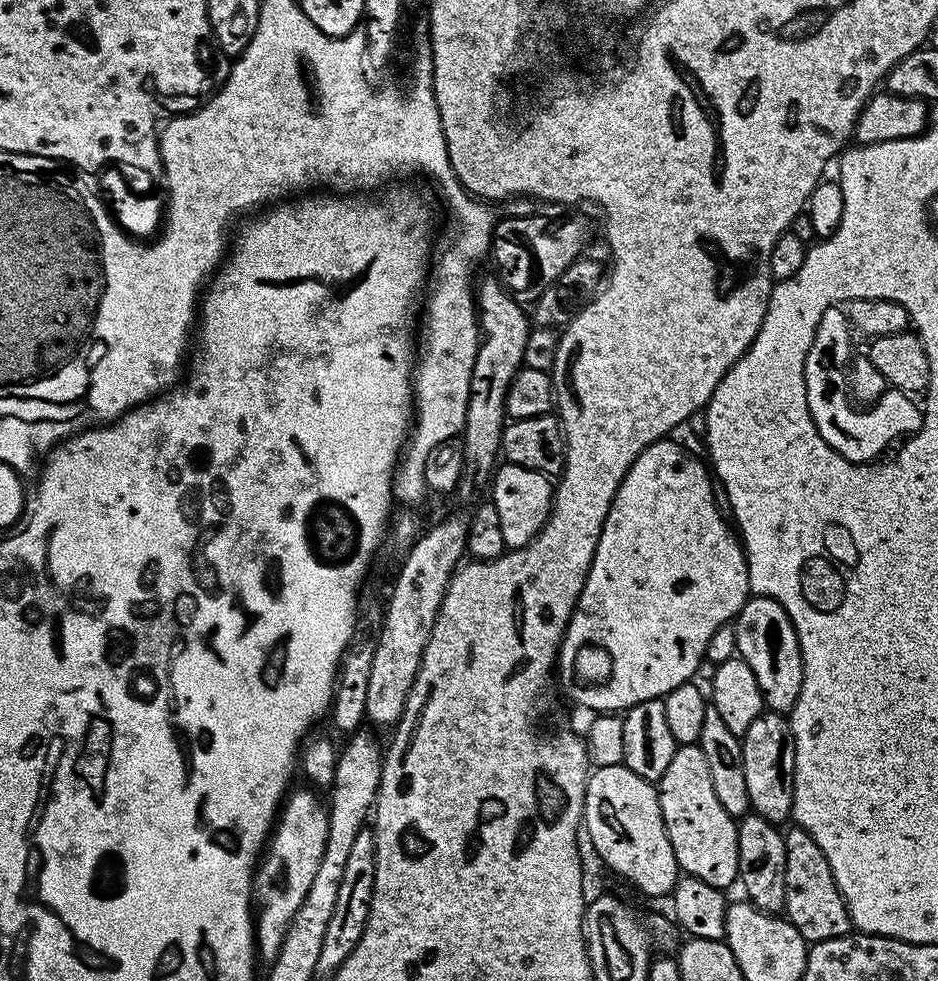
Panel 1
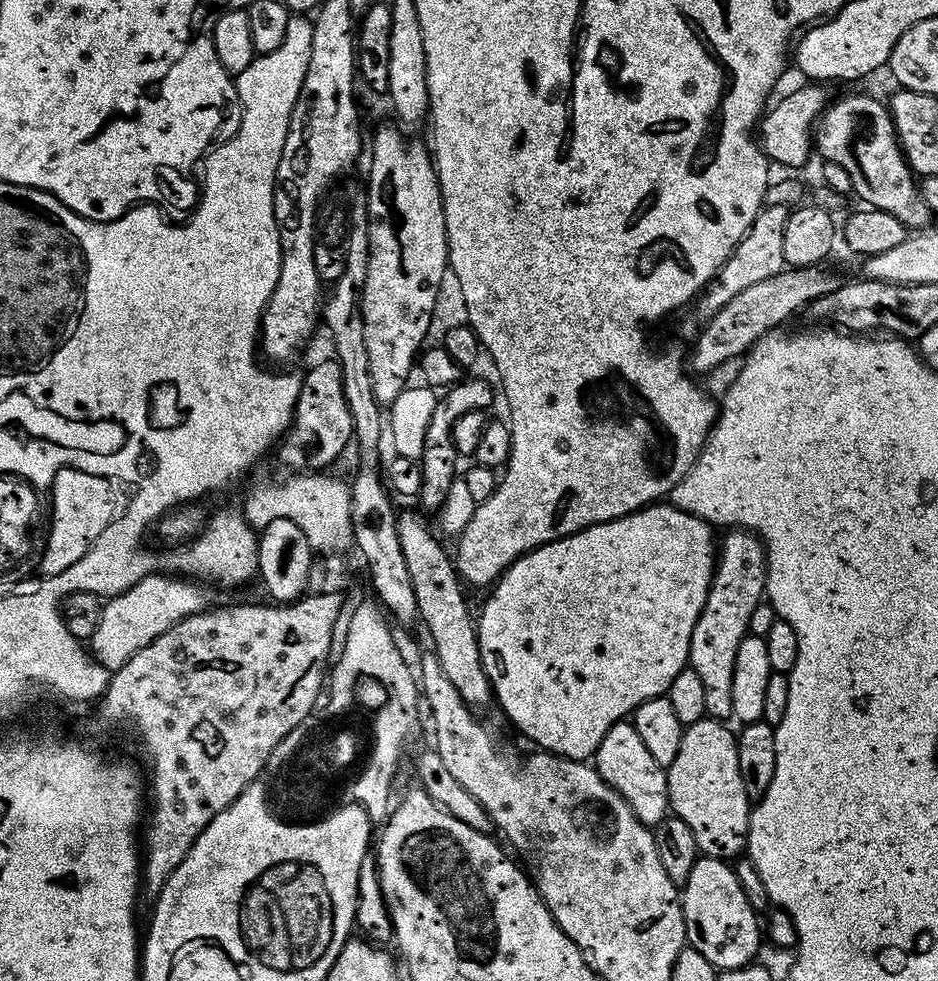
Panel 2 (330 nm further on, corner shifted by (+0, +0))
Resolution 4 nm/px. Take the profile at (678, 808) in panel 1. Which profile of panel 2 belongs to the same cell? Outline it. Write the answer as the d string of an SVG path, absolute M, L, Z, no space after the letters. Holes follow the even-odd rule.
M705 718L687 725L682 746L678 746L678 754L666 771L671 815L690 826L697 853L728 862L747 849L750 797L738 770L737 733L724 724L720 718Z

